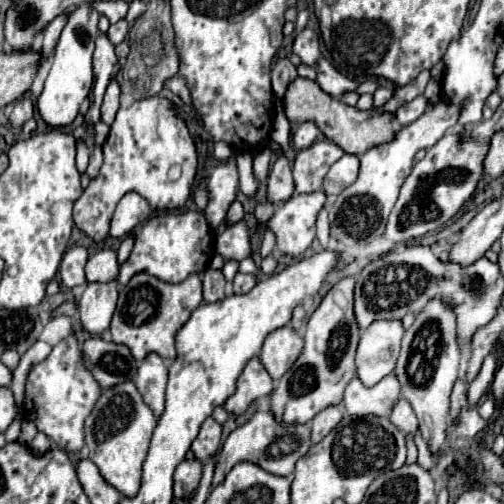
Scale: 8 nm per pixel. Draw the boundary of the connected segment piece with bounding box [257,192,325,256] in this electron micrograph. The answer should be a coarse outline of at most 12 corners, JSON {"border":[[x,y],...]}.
{"border":[[325,192],[293,194],[257,232],[277,236],[283,254],[303,254],[315,238]]}

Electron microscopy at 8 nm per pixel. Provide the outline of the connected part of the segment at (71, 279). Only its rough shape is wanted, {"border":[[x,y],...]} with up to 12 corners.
{"border":[[87,250],[65,252],[59,274],[67,288],[85,284]]}

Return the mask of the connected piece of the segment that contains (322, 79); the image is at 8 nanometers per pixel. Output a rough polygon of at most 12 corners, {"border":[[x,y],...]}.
{"border":[[325,58],[317,62],[315,82],[333,98],[357,88]]}

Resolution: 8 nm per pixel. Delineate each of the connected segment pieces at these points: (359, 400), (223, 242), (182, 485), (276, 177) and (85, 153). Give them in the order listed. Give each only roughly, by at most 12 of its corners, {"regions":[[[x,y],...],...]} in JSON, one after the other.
{"regions":[[[395,374],[373,388],[353,378],[343,406],[351,416],[389,416],[401,392]],[[241,220],[215,236],[215,252],[241,262],[251,254]],[[201,460],[177,466],[175,498],[189,498],[201,480]],[[277,156],[269,172],[269,202],[285,202],[295,192],[291,164]],[[85,140],[77,142],[77,170],[87,170],[91,148]]]}

